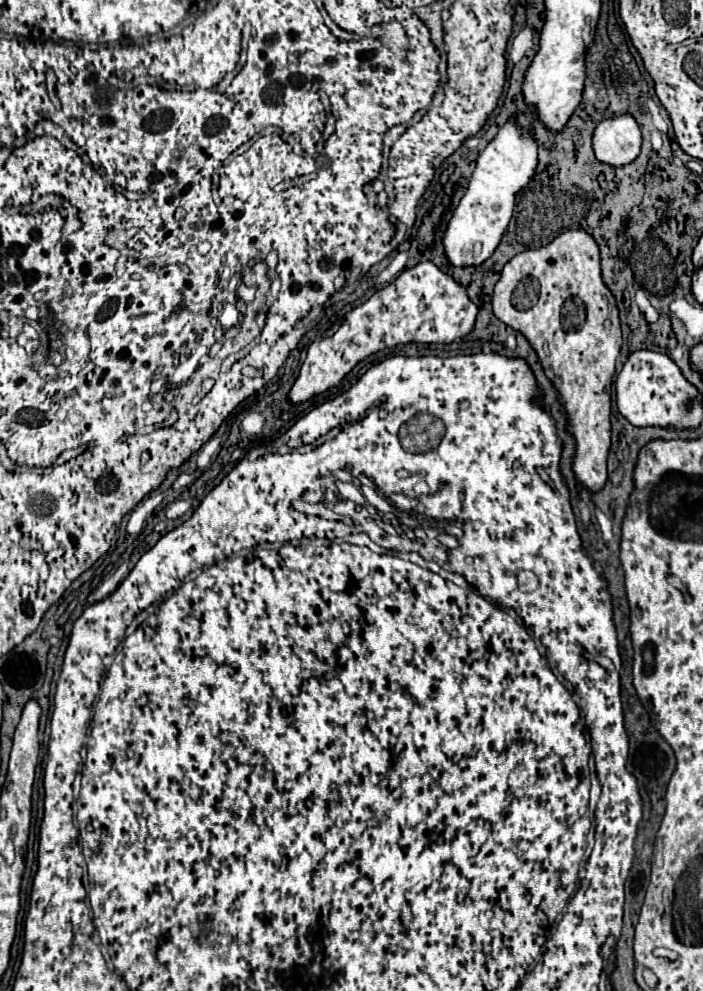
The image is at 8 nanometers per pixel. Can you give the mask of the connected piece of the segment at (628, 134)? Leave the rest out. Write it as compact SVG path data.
M631 114L603 120L593 134L593 150L599 162L609 166L631 164L641 150L641 132Z

